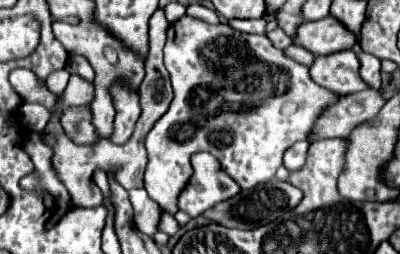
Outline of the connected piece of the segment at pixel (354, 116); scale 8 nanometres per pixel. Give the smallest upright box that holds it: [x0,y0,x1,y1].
[308,90,384,142]

